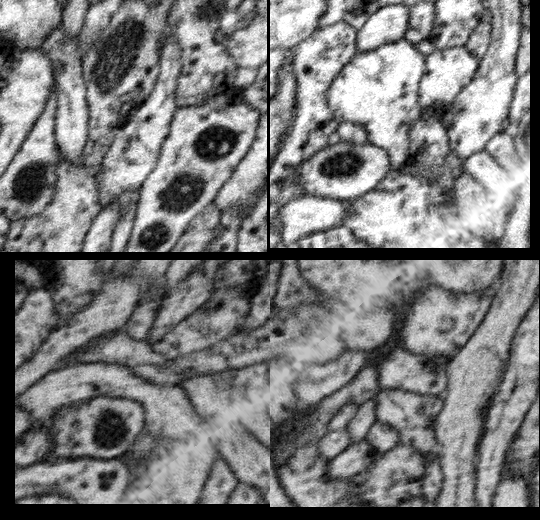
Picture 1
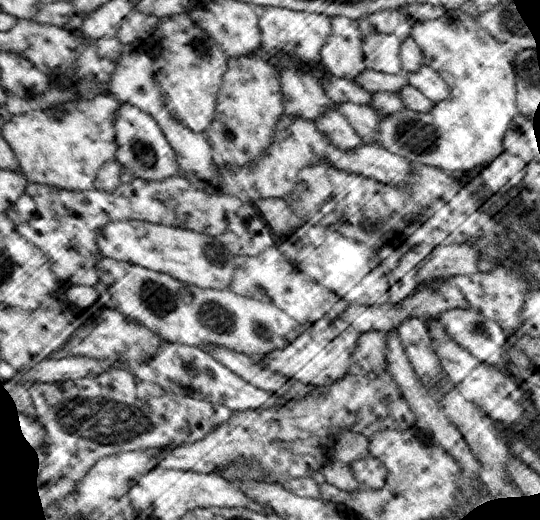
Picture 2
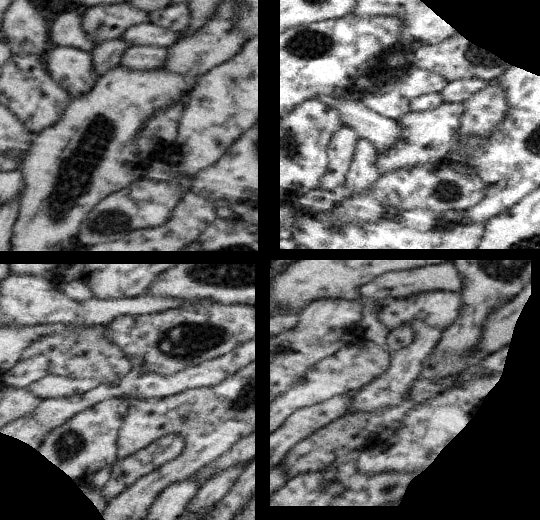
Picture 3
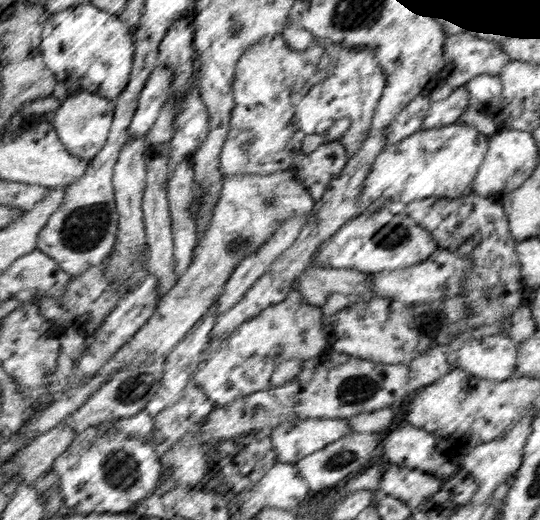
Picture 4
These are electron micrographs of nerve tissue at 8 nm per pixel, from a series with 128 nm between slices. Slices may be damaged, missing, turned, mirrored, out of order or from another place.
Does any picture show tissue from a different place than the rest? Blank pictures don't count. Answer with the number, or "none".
none

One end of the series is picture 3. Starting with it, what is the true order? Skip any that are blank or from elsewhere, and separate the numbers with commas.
3, 2, 1, 4

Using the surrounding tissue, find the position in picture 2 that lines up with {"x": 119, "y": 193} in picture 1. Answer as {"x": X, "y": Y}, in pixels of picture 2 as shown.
{"x": 233, "y": 377}

